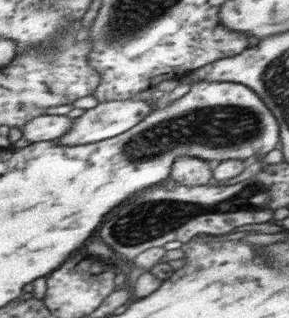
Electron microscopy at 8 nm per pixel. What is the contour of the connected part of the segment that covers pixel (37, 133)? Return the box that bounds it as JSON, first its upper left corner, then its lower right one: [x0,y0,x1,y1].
[21,115,75,143]

